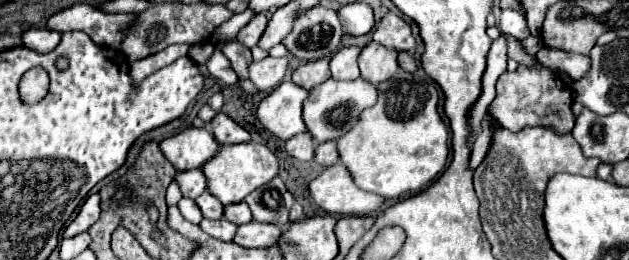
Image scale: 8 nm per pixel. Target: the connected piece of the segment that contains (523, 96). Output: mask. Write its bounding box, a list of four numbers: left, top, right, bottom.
[470,36,576,168]

